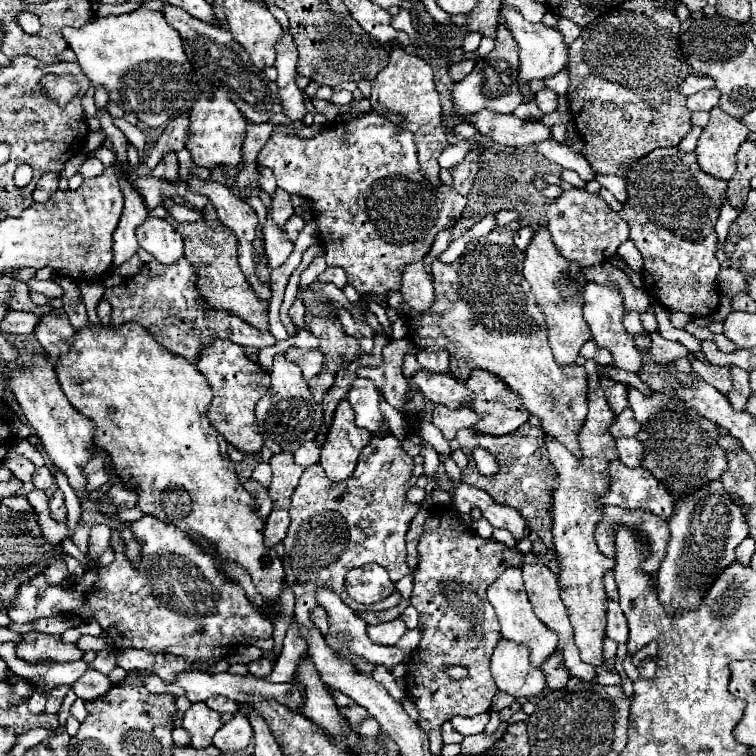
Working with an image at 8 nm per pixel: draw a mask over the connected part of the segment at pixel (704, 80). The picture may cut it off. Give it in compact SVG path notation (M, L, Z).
M690 74L684 84L680 86L680 92L686 94L686 96L692 96L704 88L712 88L714 86L714 80L708 78L708 76L696 76L696 74Z

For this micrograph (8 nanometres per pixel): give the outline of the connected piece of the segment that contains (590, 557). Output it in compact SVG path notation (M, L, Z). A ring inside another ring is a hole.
M588 359L584 365L588 375L588 416L584 426L578 432L578 440L582 446L582 456L574 456L552 436L544 436L548 456L558 472L558 486L552 494L552 516L554 516L554 548L560 560L560 590L562 600L568 608L572 628L576 632L574 642L580 650L580 658L594 666L604 666L602 658L602 638L606 630L606 590L602 584L602 576L612 568L612 560L606 558L594 540L594 528L600 522L600 504L596 504L600 492L608 486L608 460L616 460L616 452L612 452L612 436L608 434L608 426L614 420L614 412L608 408L604 400L600 378L597 375L597 364Z

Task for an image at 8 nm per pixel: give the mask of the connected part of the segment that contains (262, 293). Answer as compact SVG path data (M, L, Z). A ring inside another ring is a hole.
M190 176L190 178L186 180L186 184L188 184L188 188L190 188L192 192L206 196L206 198L214 204L214 208L216 208L216 212L218 212L218 220L220 220L224 226L228 226L228 228L238 236L238 240L240 240L240 246L238 246L238 262L240 262L240 266L242 266L242 272L244 272L246 278L250 280L250 284L252 284L252 288L256 290L256 294L258 294L262 300L270 302L270 286L260 284L260 280L258 280L258 276L256 276L256 272L254 272L254 258L256 258L256 254L254 254L252 242L254 242L254 238L256 238L256 226L258 226L256 212L254 212L244 200L240 200L238 196L234 196L228 186L224 186L224 184L220 184L220 182L212 182L212 180L202 180L202 178L198 178L198 176Z

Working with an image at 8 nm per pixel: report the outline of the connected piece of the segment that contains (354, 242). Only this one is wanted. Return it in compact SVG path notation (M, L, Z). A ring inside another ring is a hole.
M366 112L349 122L338 122L331 128L324 128L312 138L300 138L296 134L274 130L266 146L260 150L258 164L272 168L278 188L286 190L288 194L306 196L310 200L310 208L318 224L318 236L326 248L328 266L344 268L348 284L352 284L358 294L372 292L380 298L386 298L390 292L400 288L404 268L428 254L436 234L450 226L452 216L462 214L468 202L464 196L470 194L474 176L478 172L480 154L482 150L478 148L470 150L466 158L450 170L454 188L462 196L448 186L436 188L420 172L412 132L400 128L378 112Z

